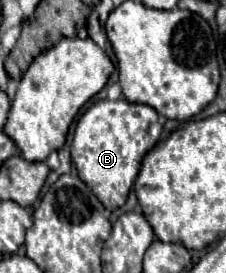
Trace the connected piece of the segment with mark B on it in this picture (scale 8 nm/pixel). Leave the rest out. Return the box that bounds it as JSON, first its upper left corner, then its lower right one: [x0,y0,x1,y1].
[72,98,162,210]

